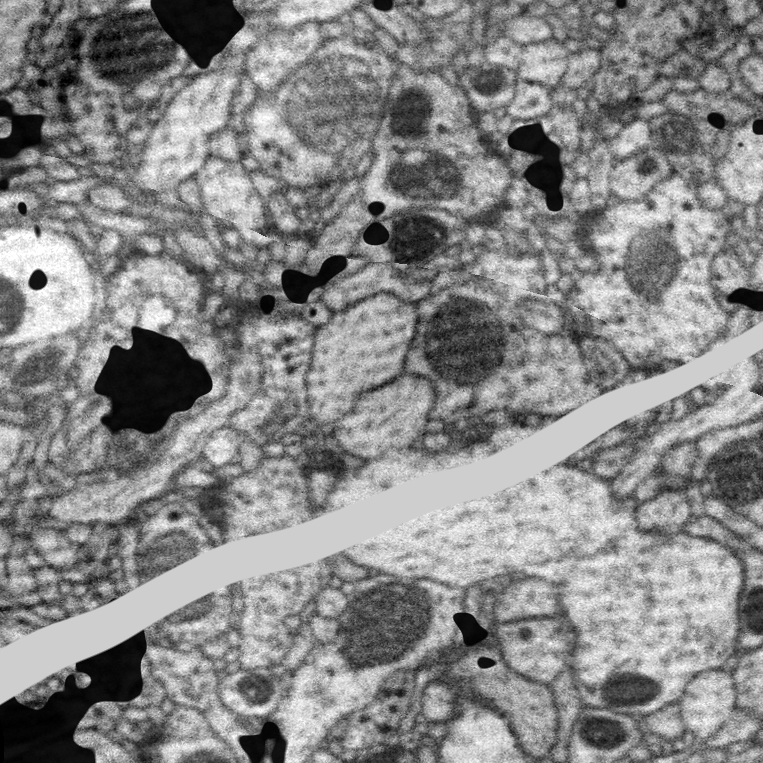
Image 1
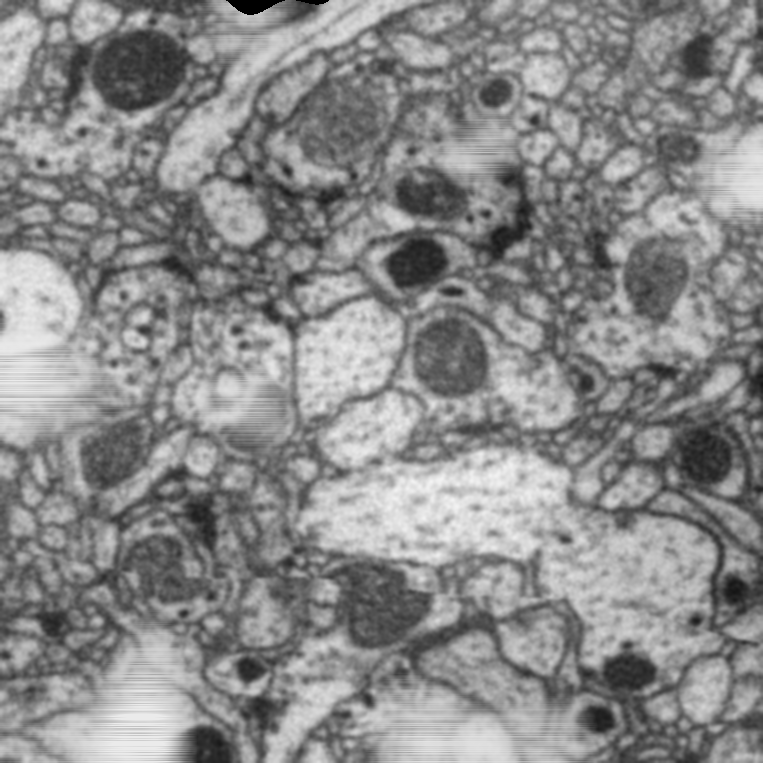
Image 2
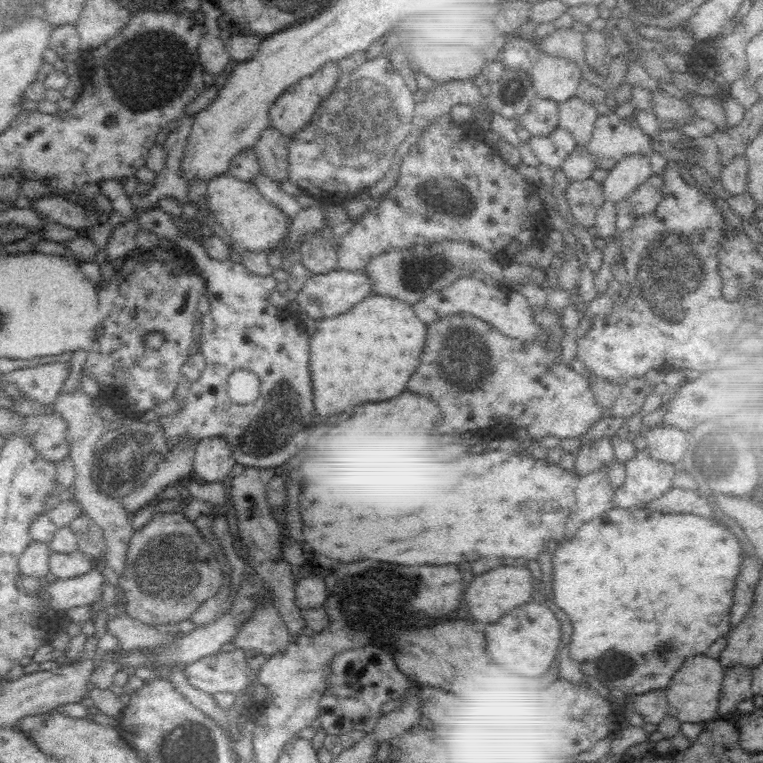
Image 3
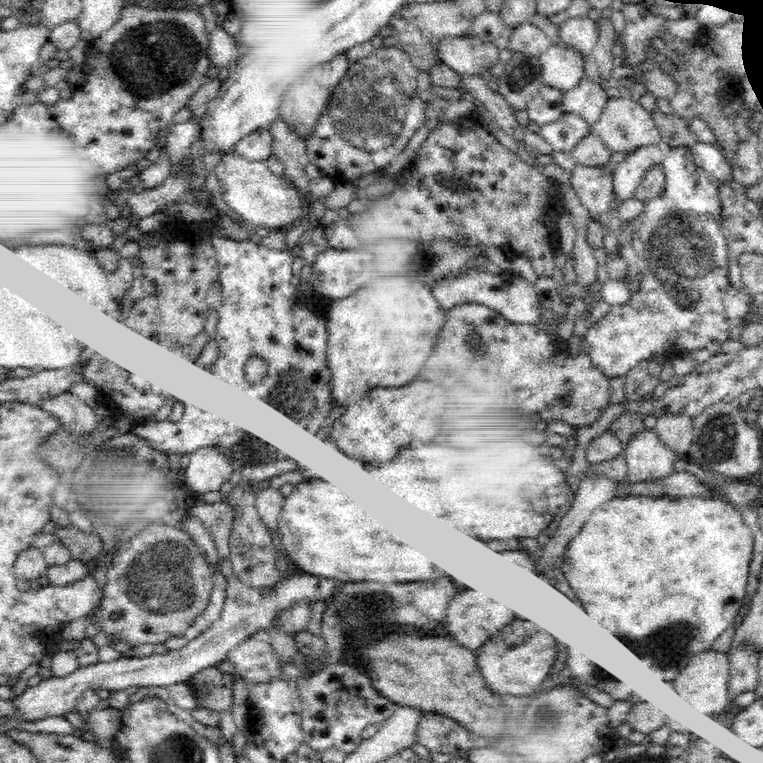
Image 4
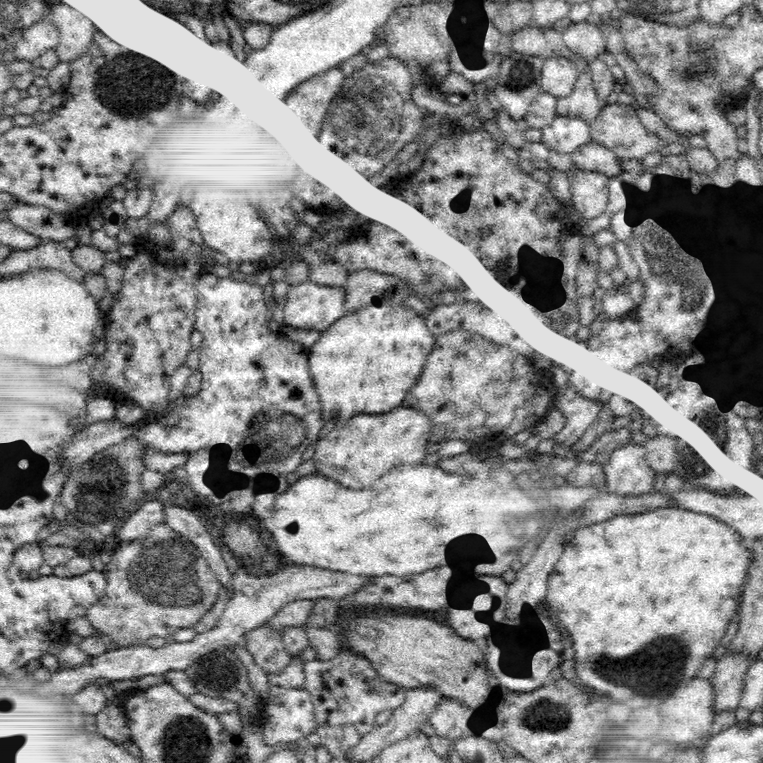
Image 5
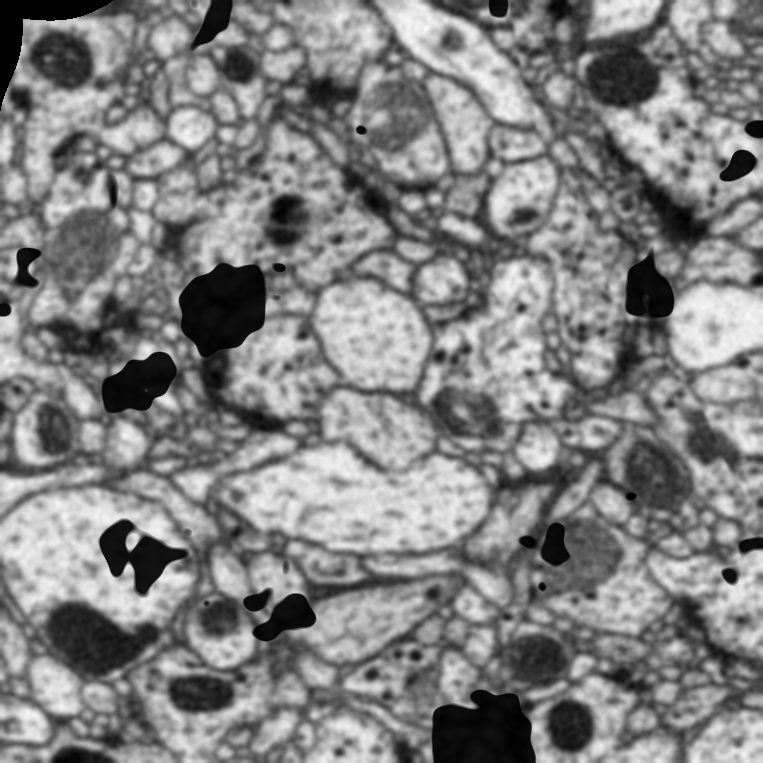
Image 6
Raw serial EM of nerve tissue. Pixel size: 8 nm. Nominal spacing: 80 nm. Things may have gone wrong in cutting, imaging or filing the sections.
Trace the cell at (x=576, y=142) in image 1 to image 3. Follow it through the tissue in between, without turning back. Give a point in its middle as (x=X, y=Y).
(x=577, y=117)

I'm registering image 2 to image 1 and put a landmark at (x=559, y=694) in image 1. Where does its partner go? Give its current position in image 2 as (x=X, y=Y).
(x=556, y=683)

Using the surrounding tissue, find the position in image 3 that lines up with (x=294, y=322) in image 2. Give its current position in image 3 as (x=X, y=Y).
(x=307, y=324)

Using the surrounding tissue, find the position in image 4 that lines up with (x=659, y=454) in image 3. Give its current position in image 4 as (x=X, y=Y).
(x=668, y=441)

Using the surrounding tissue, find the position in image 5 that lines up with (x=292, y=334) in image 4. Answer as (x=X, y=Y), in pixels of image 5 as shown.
(x=269, y=367)

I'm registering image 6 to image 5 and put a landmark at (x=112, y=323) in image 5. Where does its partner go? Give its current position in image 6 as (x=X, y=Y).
(x=649, y=326)

